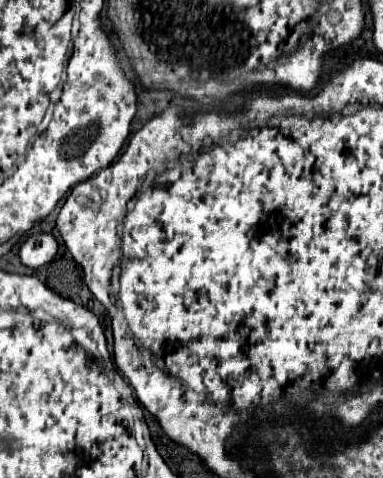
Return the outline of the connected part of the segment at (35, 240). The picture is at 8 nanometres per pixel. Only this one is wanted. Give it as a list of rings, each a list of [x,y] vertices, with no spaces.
[[[45,232],[43,234],[33,234],[23,242],[23,246],[19,250],[19,256],[21,256],[21,262],[25,266],[39,268],[43,264],[49,264],[55,258],[57,248],[59,246],[57,246],[55,236],[45,234]]]

